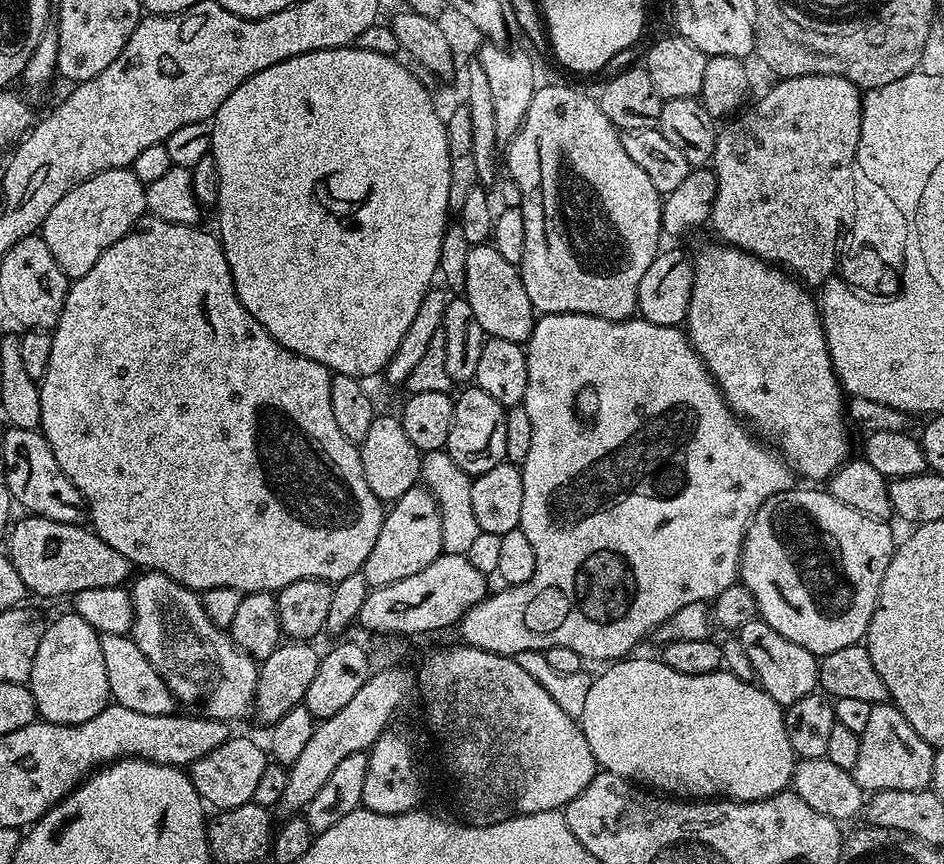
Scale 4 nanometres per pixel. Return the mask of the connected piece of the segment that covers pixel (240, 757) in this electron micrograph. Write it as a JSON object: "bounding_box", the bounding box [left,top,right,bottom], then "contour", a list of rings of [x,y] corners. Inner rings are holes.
{"bounding_box":[190,735,270,810],"contour":[[[233,735],[225,744],[218,746],[218,750],[212,750],[206,758],[198,758],[198,762],[190,765],[192,785],[205,805],[212,807],[213,804],[213,809],[223,810],[253,803],[254,790],[258,790],[258,781],[270,762],[265,749],[261,745],[260,748],[244,736]]]}

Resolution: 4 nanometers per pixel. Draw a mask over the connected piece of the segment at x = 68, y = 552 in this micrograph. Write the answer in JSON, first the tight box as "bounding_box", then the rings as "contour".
{"bounding_box":[8,514,132,598],"contour":[[[31,514],[11,525],[8,555],[22,582],[33,595],[46,598],[73,596],[82,590],[123,587],[132,576],[132,565],[118,550],[102,542],[100,536],[84,524],[50,522]]]}

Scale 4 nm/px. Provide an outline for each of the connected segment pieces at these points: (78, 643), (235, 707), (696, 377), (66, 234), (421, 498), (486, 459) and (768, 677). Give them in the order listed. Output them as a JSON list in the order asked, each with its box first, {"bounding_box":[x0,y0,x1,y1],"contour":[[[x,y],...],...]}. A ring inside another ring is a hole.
[{"bounding_box":[28,611,110,724],"contour":[[[65,611],[65,616],[60,616],[56,621],[49,623],[45,627],[42,634],[42,642],[38,642],[38,654],[34,654],[34,666],[30,670],[30,678],[28,679],[28,689],[34,694],[34,702],[36,710],[41,721],[49,724],[81,724],[82,722],[90,722],[90,718],[94,718],[94,714],[102,714],[102,710],[107,708],[110,703],[110,682],[106,679],[106,661],[102,658],[102,642],[100,641],[101,633],[94,630],[94,626],[90,626],[90,622],[86,622],[86,618],[82,618],[76,612]]]},{"bounding_box":[130,570,257,722],"contour":[[[147,570],[139,573],[140,577],[133,579],[130,584],[132,605],[134,606],[134,618],[132,619],[132,631],[130,633],[133,642],[146,654],[150,666],[158,670],[158,674],[166,682],[166,686],[172,691],[173,696],[185,709],[198,709],[199,715],[209,716],[215,720],[233,722],[239,716],[249,715],[256,699],[256,673],[257,661],[248,656],[236,643],[231,635],[206,614],[203,599],[193,589],[174,582],[161,572]]]},{"bounding_box":[458,312,794,662],"contour":[[[549,312],[541,315],[534,327],[532,327],[532,333],[526,342],[526,351],[528,354],[528,381],[526,382],[526,394],[524,395],[522,407],[526,410],[526,414],[530,414],[530,426],[534,426],[534,439],[530,442],[530,454],[526,454],[526,462],[520,468],[520,473],[522,474],[522,518],[520,519],[519,527],[526,534],[526,539],[530,541],[531,548],[534,549],[534,566],[536,569],[532,577],[526,582],[501,587],[501,592],[493,591],[485,596],[484,601],[478,606],[471,608],[460,619],[458,625],[458,631],[460,631],[459,639],[463,643],[469,644],[471,648],[481,648],[494,654],[502,654],[503,656],[511,656],[513,658],[526,650],[545,653],[554,646],[567,646],[570,650],[574,650],[574,654],[578,654],[585,661],[604,660],[603,662],[615,662],[622,660],[631,653],[628,651],[643,636],[651,637],[655,633],[657,626],[662,622],[666,622],[666,618],[678,614],[678,610],[682,610],[682,606],[690,606],[690,602],[715,601],[716,596],[722,594],[722,590],[726,590],[731,584],[737,583],[740,575],[740,555],[744,549],[744,535],[750,526],[752,515],[771,496],[779,492],[785,492],[787,488],[793,487],[794,473],[788,467],[788,461],[780,455],[779,451],[773,450],[767,443],[761,442],[759,444],[755,440],[757,437],[741,423],[732,412],[732,409],[728,407],[728,403],[724,401],[724,396],[720,392],[720,387],[716,385],[715,380],[708,373],[708,367],[700,361],[700,356],[692,349],[692,344],[688,340],[683,327],[654,326],[654,322],[646,322],[639,318],[607,320],[606,318],[598,318],[590,314],[578,314],[577,312]]]},{"bounding_box":[42,167,146,278],"contour":[[[131,167],[106,170],[102,174],[94,174],[94,178],[90,178],[86,182],[74,186],[74,190],[67,192],[58,202],[58,206],[54,206],[54,210],[50,210],[50,214],[46,214],[42,229],[44,241],[46,246],[50,246],[50,254],[54,254],[54,262],[58,262],[60,269],[69,278],[87,274],[90,266],[94,266],[94,262],[98,262],[98,258],[102,258],[105,250],[114,246],[114,242],[118,242],[118,238],[122,238],[136,227],[146,212],[145,187],[143,182],[133,174]]]},{"bounding_box":[362,486,444,589],"contour":[[[417,486],[406,490],[402,498],[398,498],[387,509],[382,530],[378,530],[378,542],[374,542],[374,550],[370,550],[370,558],[366,558],[362,569],[369,589],[381,588],[387,584],[398,582],[402,578],[410,578],[410,574],[418,574],[418,570],[426,570],[430,562],[434,562],[444,552],[442,542],[442,518],[436,508],[436,502],[432,499],[432,493],[427,487]]]},{"bounding_box":[446,386,506,478],"contour":[[[468,386],[463,389],[461,396],[455,397],[454,422],[450,426],[450,438],[446,449],[448,456],[458,465],[462,471],[475,478],[486,474],[486,470],[494,470],[494,466],[505,463],[506,454],[506,410],[486,390],[475,386]]]},{"bounding_box":[738,618,820,706],"contour":[[[759,618],[746,622],[746,626],[738,629],[738,635],[746,655],[750,657],[750,666],[754,666],[755,683],[761,692],[770,694],[774,702],[787,706],[798,702],[798,698],[806,698],[806,694],[817,691],[820,665],[813,652],[798,646],[798,642],[782,638],[774,626]]]}]

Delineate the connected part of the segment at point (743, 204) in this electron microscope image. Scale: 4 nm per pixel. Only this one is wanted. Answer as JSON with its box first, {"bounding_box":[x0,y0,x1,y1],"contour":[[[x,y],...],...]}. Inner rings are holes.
{"bounding_box":[710,76,862,285],"contour":[[[799,76],[798,78],[784,78],[749,110],[745,116],[737,115],[733,124],[719,129],[716,137],[716,149],[710,161],[710,167],[716,174],[716,197],[712,207],[710,228],[717,232],[719,239],[726,244],[732,244],[743,252],[754,254],[770,264],[783,266],[787,271],[795,274],[805,285],[823,285],[824,281],[837,271],[838,256],[836,251],[840,248],[840,231],[844,228],[844,220],[851,221],[856,211],[856,195],[854,194],[854,174],[852,164],[856,161],[858,138],[862,130],[862,103],[861,89],[841,76]]]}

